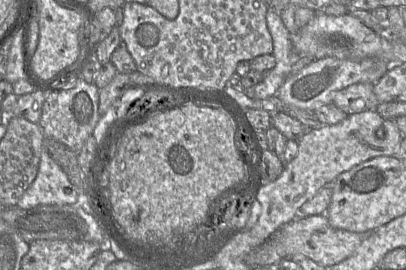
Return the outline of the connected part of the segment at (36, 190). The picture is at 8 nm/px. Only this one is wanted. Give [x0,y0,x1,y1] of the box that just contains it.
[17,147,79,209]

